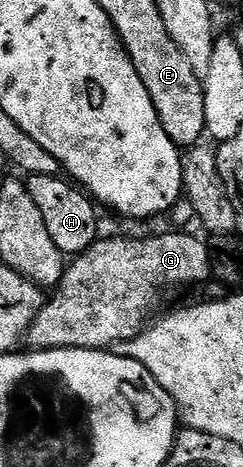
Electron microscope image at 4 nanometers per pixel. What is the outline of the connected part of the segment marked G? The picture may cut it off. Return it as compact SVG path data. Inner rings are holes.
M157 234L154 238L105 238L94 242L90 250L85 250L82 254L76 255L66 265L65 274L61 277L61 281L57 283L55 289L52 291L51 297L42 306L41 310L35 316L35 320L29 326L27 335L27 342L34 350L54 350L57 346L63 348L79 348L80 350L109 350L114 344L118 342L125 342L129 338L140 334L142 330L146 329L147 323L150 321L149 313L157 306L157 297L160 296L164 290L173 290L176 286L197 286L200 282L208 283L211 278L211 250L208 245L205 246L193 234Z

